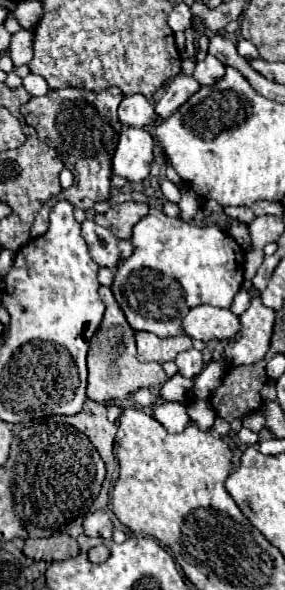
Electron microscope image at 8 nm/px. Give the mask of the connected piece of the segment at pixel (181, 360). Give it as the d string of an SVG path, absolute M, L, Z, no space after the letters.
M195 348L177 354L175 364L177 364L177 368L179 368L179 374L185 376L185 378L197 378L197 376L201 374L203 366L205 366L201 352L195 350Z

